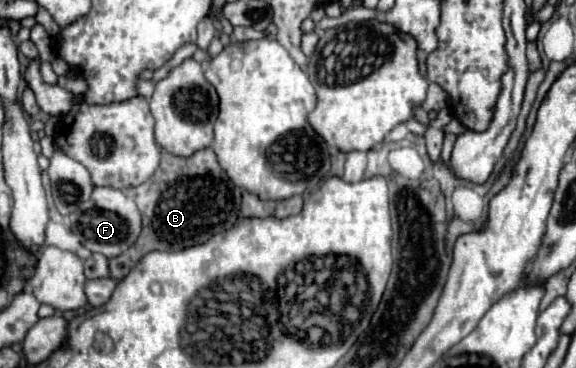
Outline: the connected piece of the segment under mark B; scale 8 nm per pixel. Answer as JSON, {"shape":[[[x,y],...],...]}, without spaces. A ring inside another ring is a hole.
{"shape":[[[211,148],[199,150],[189,158],[179,158],[163,150],[161,164],[151,180],[137,188],[129,188],[131,196],[143,214],[143,230],[139,240],[121,256],[109,260],[111,278],[121,280],[135,268],[135,264],[153,250],[179,250],[207,242],[213,234],[227,230],[235,224],[241,206],[241,188],[221,170]]]}

